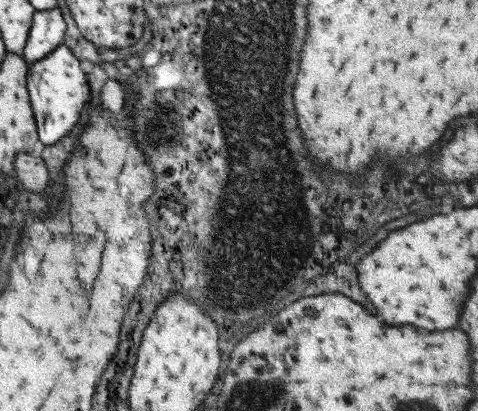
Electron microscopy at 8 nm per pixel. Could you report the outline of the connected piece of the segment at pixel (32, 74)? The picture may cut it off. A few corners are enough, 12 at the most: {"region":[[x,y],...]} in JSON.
{"region":[[62,44],[28,68],[38,138],[48,146],[92,100]]}

